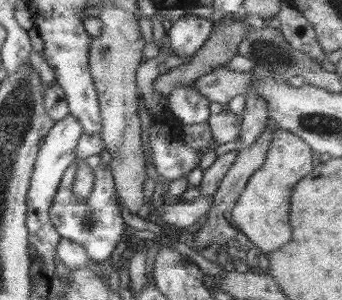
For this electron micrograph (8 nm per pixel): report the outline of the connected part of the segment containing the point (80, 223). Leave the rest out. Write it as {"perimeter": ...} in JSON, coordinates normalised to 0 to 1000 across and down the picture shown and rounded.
{"perimeter":[[[292,517],[254,527],[251,540],[278,580],[278,623],[269,647],[257,660],[228,660],[216,647],[213,620],[234,547],[225,533],[190,573],[149,693],[149,720],[181,790],[243,813],[269,867],[289,873],[322,863],[327,840],[345,820],[345,807],[363,787],[368,740],[351,717],[351,687],[339,673],[342,617],[322,550],[304,547]]]}

